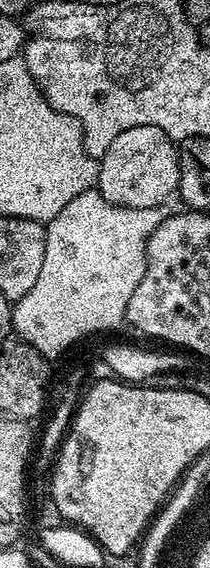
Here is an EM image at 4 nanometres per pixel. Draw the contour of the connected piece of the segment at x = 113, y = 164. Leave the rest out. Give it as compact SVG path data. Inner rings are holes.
M137 126L119 134L100 157L96 187L111 203L147 208L166 203L178 191L179 180L176 143L157 126Z

